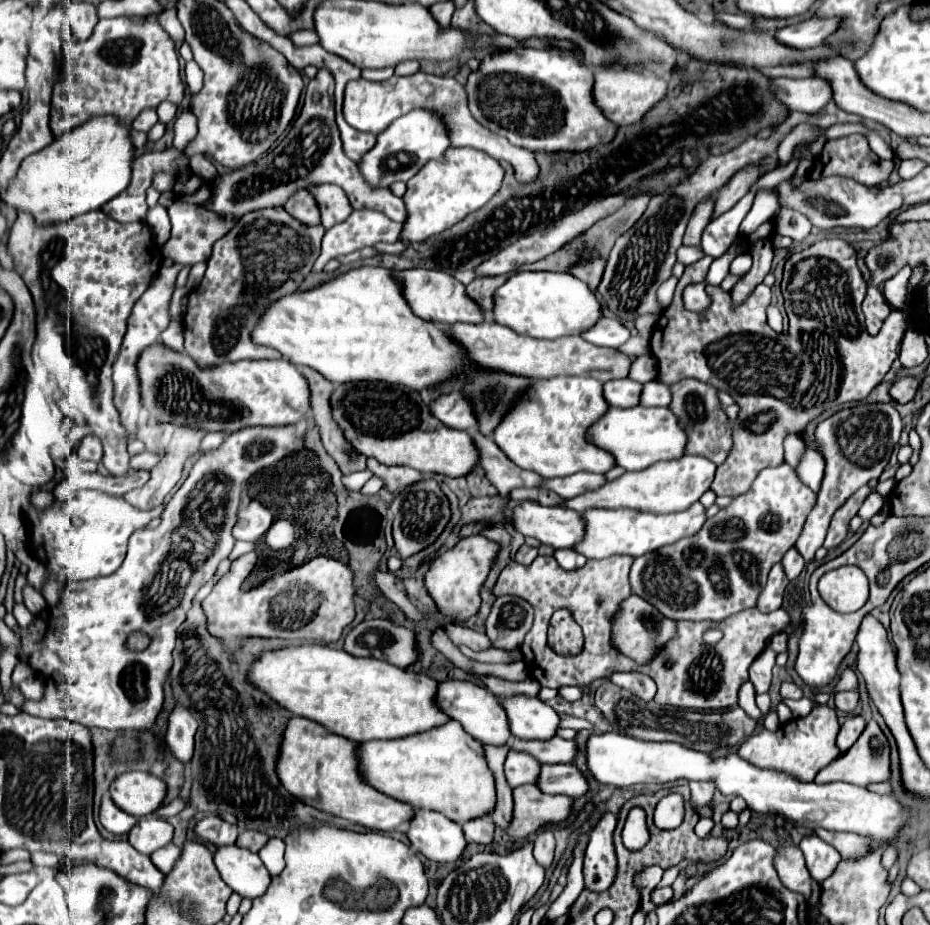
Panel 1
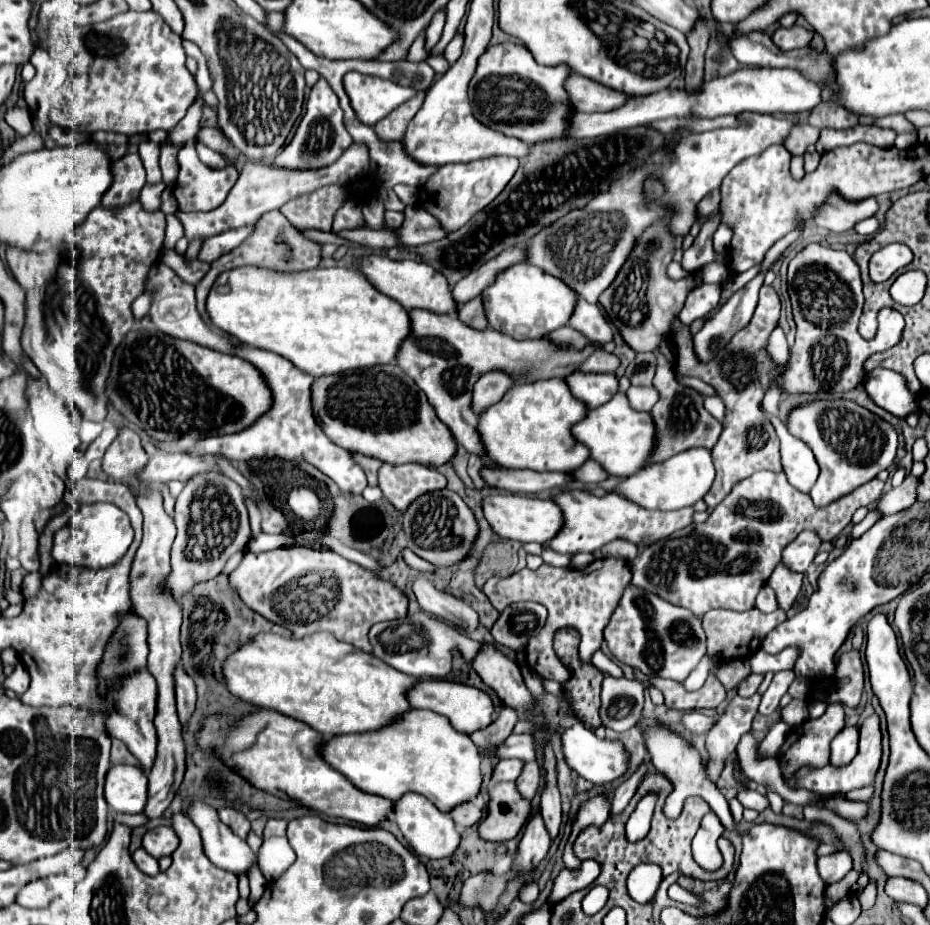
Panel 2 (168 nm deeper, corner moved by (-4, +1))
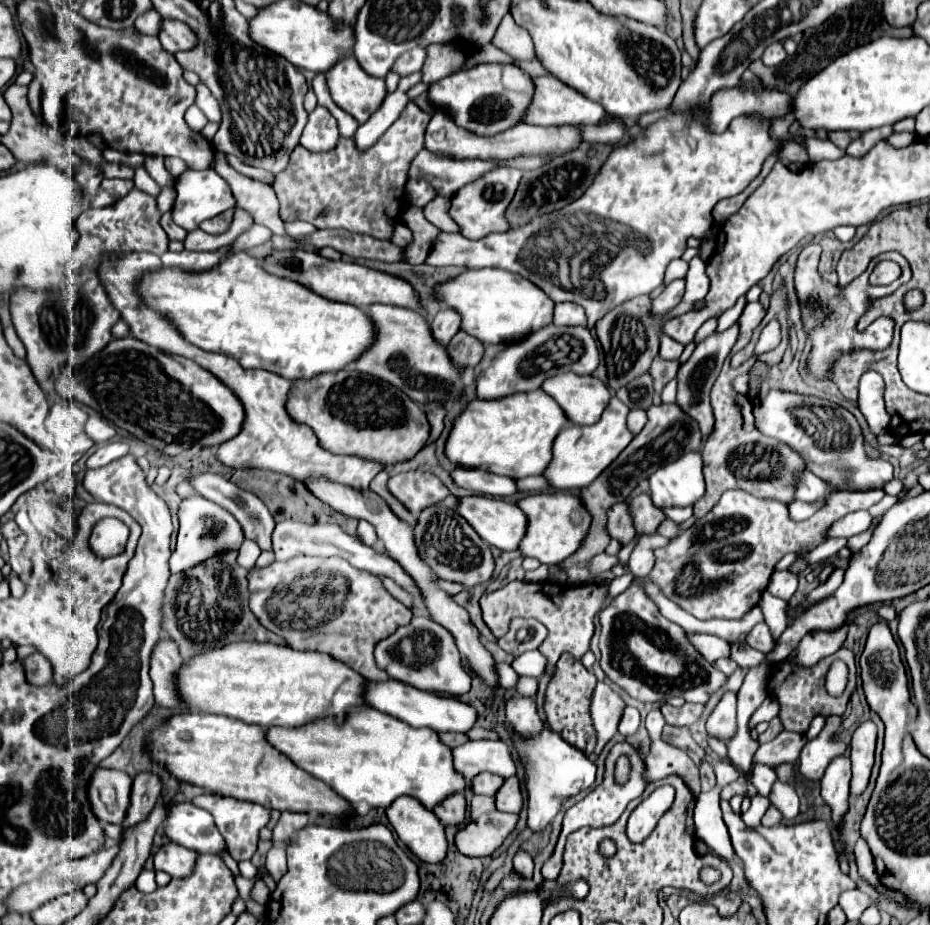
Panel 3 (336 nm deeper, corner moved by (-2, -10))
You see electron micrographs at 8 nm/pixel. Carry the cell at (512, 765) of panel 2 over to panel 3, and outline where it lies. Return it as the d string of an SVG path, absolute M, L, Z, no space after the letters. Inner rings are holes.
M481 772L479 776L473 776L469 782L469 788L473 790L473 794L483 794L483 796L495 796L495 792L501 788L503 778L489 774L489 772Z

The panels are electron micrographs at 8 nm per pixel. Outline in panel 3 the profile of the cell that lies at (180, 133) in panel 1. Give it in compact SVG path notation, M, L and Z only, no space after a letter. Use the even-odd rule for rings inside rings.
M213 168L203 170L203 172L199 172L199 170L183 172L175 182L175 190L177 190L177 200L173 206L173 220L175 220L175 224L183 226L185 230L195 230L195 228L199 228L199 224L203 220L215 218L221 212L237 206L231 188L225 184L225 180Z

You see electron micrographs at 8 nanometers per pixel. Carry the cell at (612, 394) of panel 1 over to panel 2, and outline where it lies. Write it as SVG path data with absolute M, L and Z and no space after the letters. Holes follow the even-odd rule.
M573 373L567 383L573 395L589 409L611 401L619 389L619 379L613 373Z

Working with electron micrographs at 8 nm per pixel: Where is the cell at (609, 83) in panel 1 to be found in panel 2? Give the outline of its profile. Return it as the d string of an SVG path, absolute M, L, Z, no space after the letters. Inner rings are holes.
M571 75L565 85L571 105L581 113L607 113L625 105L625 101L633 99L633 95L623 95L615 89L609 89L593 79Z

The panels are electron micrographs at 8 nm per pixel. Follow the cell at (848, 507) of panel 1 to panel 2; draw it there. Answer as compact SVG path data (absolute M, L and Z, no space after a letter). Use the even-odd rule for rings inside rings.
M757 471L755 475L739 481L731 493L715 507L715 511L709 515L709 519L701 525L689 525L657 543L647 547L643 553L639 553L631 563L633 573L633 585L641 587L649 593L657 593L661 599L689 609L697 617L711 609L731 609L731 611L747 611L755 605L755 597L759 589L767 583L771 577L775 565L781 561L783 549L803 531L813 529L819 533L821 541L833 541L849 523L853 513L863 505L873 505L883 495L883 481L871 479L869 483L861 485L853 493L833 501L831 505L817 509L807 493L797 491L785 477L785 473L773 473L773 471Z

